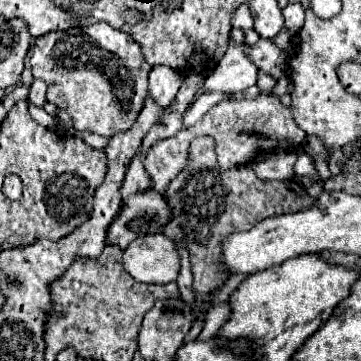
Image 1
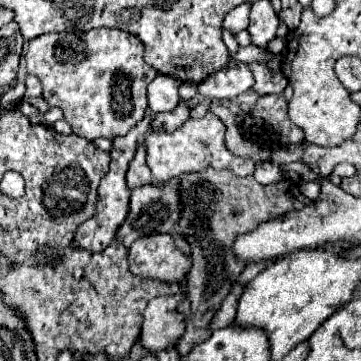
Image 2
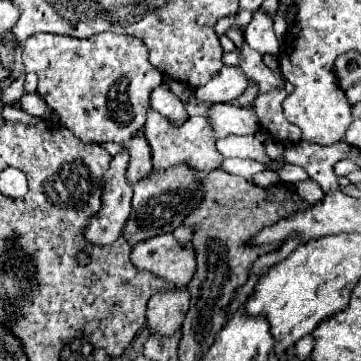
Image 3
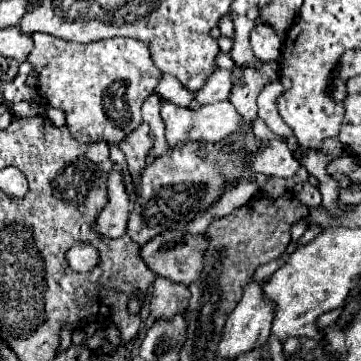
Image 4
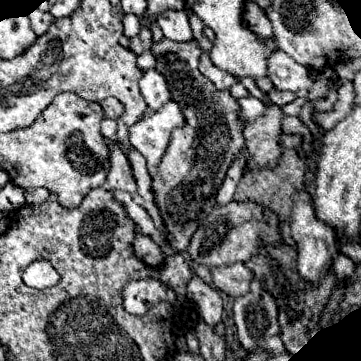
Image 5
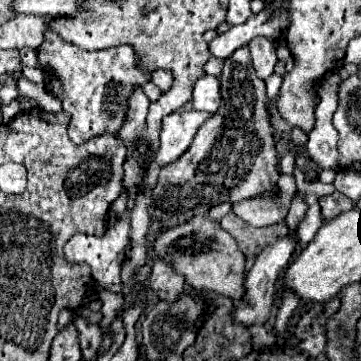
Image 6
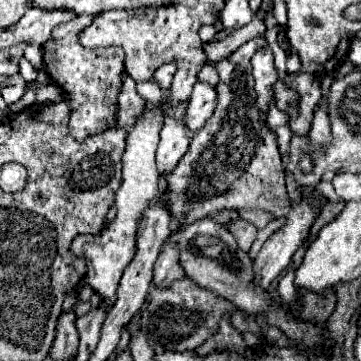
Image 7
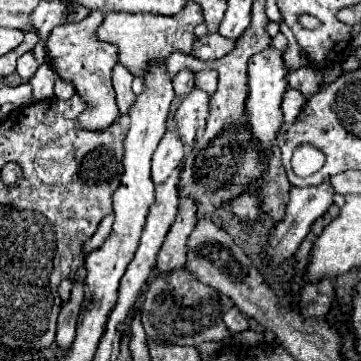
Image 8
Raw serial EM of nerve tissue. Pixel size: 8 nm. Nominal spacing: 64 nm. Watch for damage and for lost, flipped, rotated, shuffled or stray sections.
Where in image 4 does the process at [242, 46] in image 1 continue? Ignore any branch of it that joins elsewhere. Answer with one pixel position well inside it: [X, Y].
[219, 87]

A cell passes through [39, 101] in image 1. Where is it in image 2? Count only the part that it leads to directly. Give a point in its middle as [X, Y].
[34, 90]

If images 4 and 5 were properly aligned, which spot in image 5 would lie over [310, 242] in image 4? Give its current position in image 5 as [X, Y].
[322, 159]

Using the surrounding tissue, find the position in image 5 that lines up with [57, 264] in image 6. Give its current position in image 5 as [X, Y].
[125, 319]

